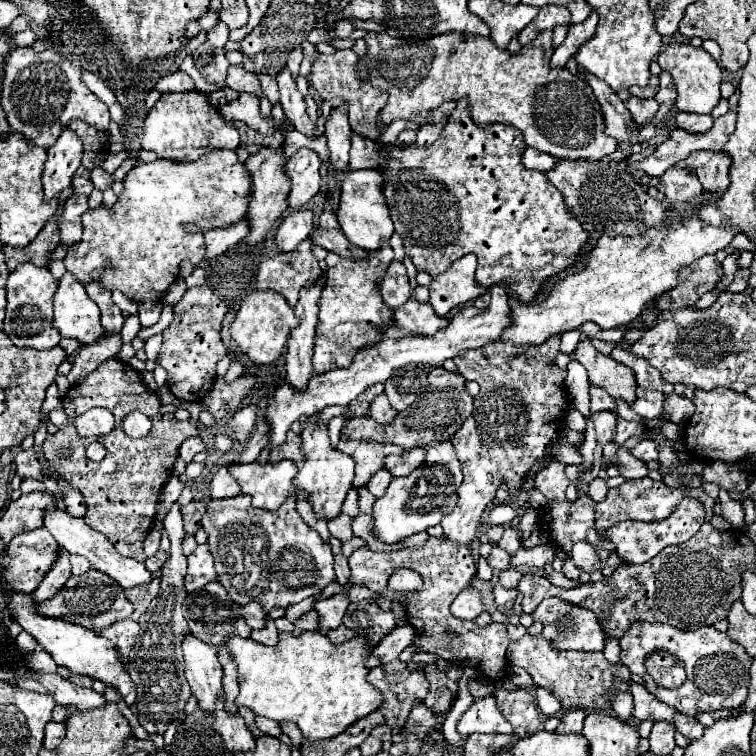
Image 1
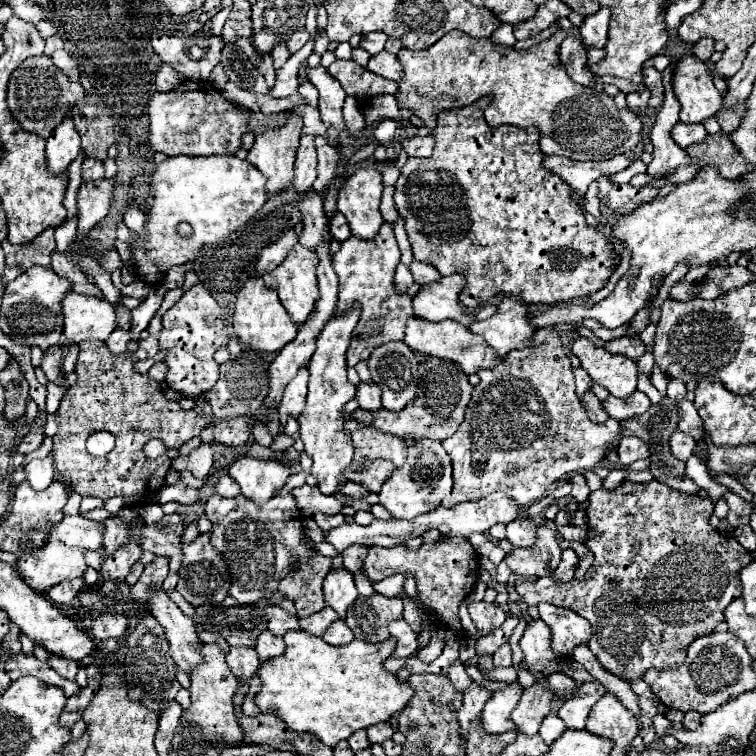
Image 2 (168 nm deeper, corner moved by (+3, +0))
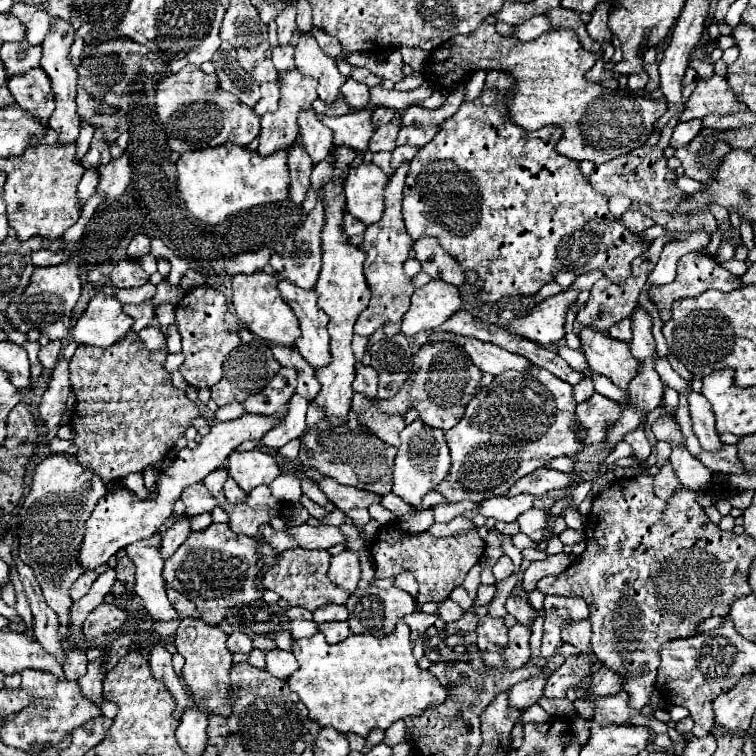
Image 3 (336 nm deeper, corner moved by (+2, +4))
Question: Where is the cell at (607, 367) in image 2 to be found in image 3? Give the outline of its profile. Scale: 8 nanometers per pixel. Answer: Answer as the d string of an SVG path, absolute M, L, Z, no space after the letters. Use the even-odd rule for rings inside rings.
M589 326L581 328L579 338L587 364L595 372L607 376L617 388L627 390L629 382L639 370L639 360L631 356L629 342L613 340L607 332L599 332Z

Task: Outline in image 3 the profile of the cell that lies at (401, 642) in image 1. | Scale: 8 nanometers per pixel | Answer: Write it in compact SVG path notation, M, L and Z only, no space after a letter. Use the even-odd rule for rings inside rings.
M415 610L413 614L405 616L405 622L411 628L411 640L417 640L419 636L423 636L427 632L427 628L431 628L437 622L435 614L425 614L421 610Z

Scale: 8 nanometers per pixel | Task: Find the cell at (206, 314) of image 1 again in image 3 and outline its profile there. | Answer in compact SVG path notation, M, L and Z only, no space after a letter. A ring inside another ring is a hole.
M209 286L193 288L191 292L185 294L185 298L175 308L177 328L181 334L183 352L185 352L185 364L179 368L179 372L195 388L215 386L221 380L221 366L225 356L241 344L239 334L229 332L225 328L225 312L227 312L225 296L219 290Z

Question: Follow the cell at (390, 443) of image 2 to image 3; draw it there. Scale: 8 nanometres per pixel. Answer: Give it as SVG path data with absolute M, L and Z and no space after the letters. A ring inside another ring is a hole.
M359 392L353 394L353 406L351 408L357 412L361 424L365 424L377 438L381 438L389 446L399 444L399 432L407 426L403 416L381 412L373 404L373 398L365 398L365 394L359 394Z

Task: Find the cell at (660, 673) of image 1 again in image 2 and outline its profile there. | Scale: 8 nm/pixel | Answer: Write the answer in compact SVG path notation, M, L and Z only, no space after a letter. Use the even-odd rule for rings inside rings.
M624 480L614 490L596 490L590 494L590 504L586 508L588 516L588 540L586 546L594 552L594 574L590 578L572 580L568 584L552 582L544 576L540 580L524 580L516 584L516 592L524 598L528 606L538 606L542 602L570 608L584 616L594 630L588 642L600 664L620 678L642 676L648 668L672 670L686 658L686 646L706 636L724 620L724 608L742 594L742 584L738 572L750 564L752 556L742 548L734 536L720 534L708 520L714 510L710 498L682 494L670 490L656 480L646 484L636 484Z

